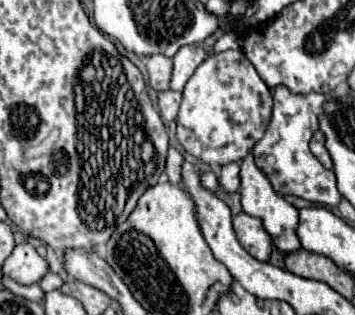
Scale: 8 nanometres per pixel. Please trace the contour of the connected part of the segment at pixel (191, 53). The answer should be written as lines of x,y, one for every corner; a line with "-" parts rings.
185,46
179,48
179,52
173,56
173,78
171,78
171,88
177,92
183,92
187,80
195,74
195,70
199,68
199,64
207,58
207,52
197,46

